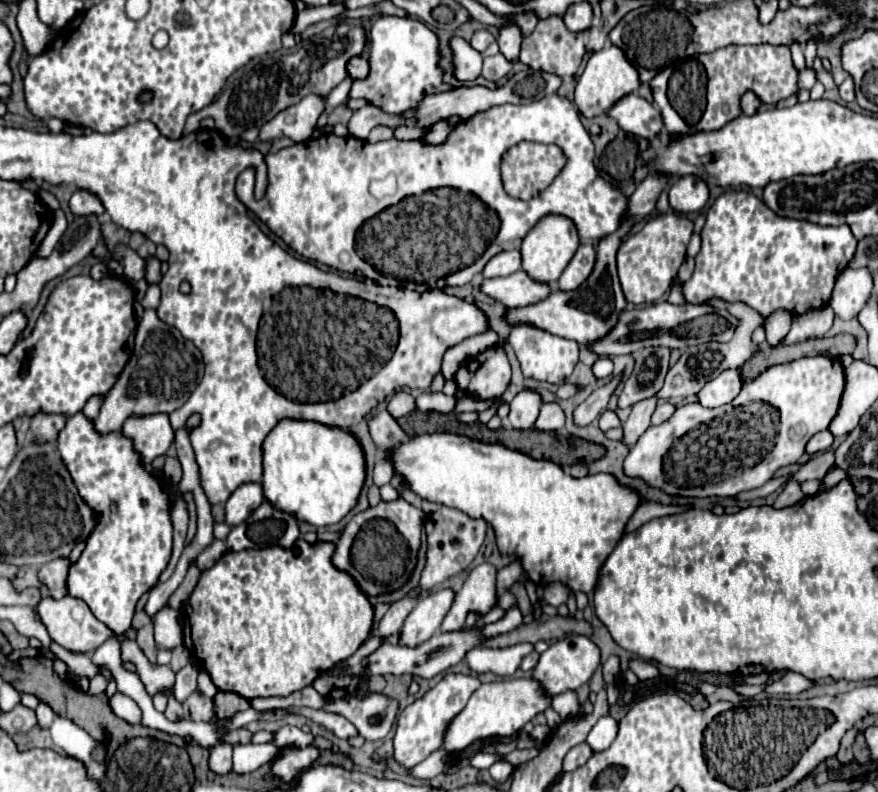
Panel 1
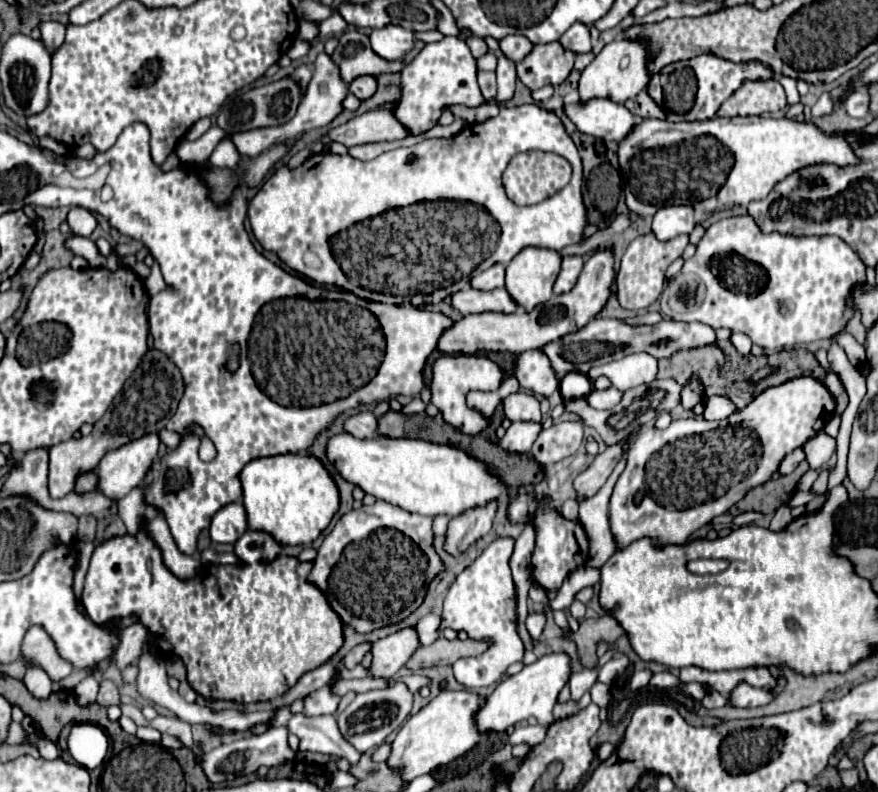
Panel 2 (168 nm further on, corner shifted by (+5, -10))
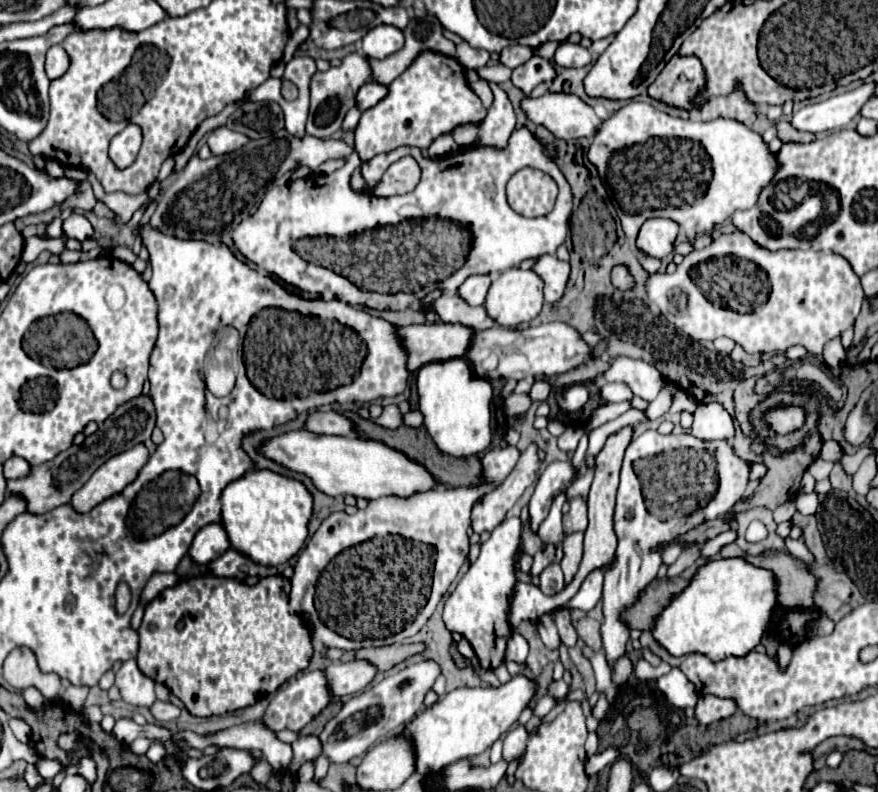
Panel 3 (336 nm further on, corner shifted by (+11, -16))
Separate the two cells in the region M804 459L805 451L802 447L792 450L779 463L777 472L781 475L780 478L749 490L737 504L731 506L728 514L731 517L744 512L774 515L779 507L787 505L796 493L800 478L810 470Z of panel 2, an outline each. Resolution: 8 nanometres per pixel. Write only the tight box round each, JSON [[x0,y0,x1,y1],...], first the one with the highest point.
[[777,447,805,475],[728,461,810,517]]

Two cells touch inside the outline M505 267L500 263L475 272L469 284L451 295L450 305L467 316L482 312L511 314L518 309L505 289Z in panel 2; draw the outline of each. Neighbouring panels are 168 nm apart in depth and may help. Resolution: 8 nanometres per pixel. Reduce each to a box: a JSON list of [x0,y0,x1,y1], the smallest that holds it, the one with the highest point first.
[[470,263,505,292],[450,284,518,316]]

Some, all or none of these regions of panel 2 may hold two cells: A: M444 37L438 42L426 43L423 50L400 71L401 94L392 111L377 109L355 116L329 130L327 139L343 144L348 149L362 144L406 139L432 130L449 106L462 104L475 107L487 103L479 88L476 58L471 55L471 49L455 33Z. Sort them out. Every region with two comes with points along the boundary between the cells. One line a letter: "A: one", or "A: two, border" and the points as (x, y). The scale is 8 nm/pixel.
A: two, border (392, 111), (394, 117), (405, 128), (407, 136)

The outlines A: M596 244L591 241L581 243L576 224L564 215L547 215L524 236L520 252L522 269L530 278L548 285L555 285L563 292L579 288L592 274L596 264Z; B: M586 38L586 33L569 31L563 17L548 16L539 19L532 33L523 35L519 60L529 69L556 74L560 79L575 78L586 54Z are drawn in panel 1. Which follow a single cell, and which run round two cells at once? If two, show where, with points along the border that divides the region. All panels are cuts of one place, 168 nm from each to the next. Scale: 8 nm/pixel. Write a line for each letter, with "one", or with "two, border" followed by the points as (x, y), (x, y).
A: two, border (581, 243), (562, 270), (555, 285)
B: one

